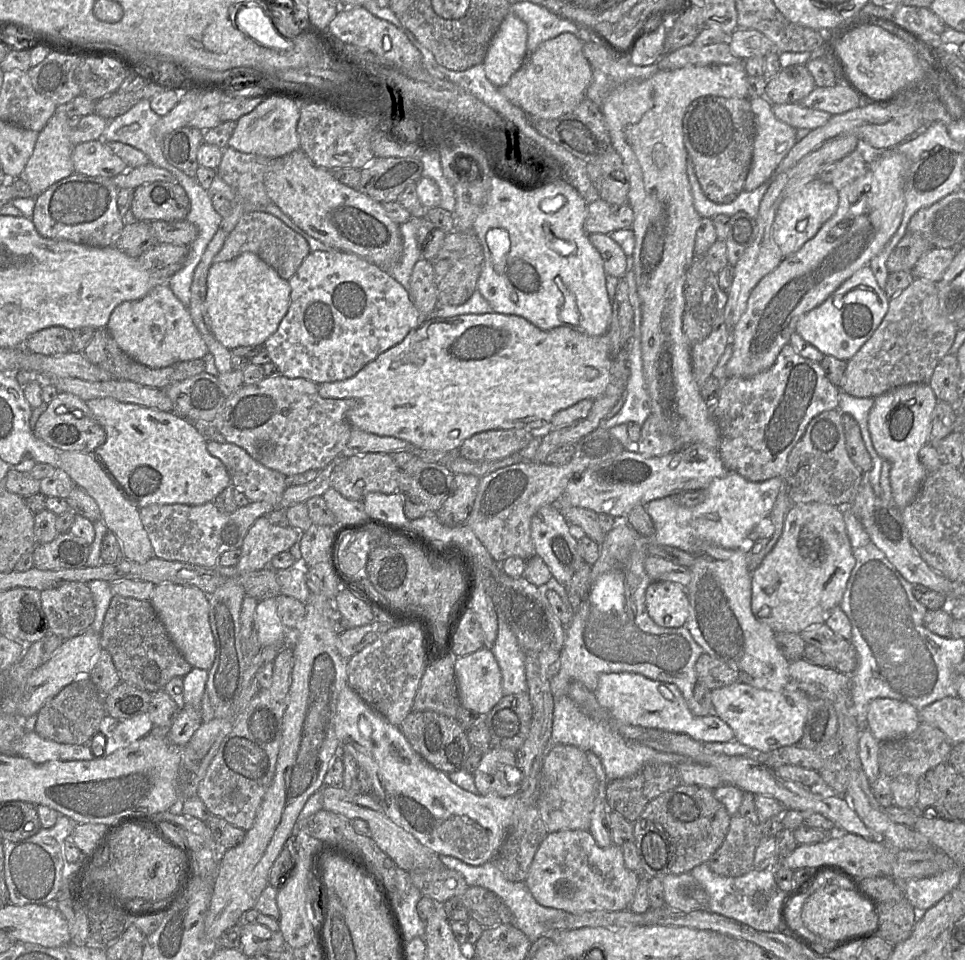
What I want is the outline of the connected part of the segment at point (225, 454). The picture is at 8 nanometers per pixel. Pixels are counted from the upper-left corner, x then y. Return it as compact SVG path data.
M209 440L207 441L207 449L224 463L230 475L231 484L244 492L250 502L265 501L273 505L274 510L283 509L280 508L280 500L288 487L284 474L263 466L254 460L246 450L234 443Z

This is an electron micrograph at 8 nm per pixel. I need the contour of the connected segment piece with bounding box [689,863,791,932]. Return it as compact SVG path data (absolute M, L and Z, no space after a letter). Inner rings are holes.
M702 863L689 873L708 893L709 912L734 919L758 931L775 932L785 927L784 908L791 889L784 892L777 886L774 870L758 871L753 868L743 876L724 877L713 873L707 863Z

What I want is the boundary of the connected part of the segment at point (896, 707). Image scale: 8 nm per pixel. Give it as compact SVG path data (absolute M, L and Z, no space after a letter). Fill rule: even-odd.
M877 698L869 704L867 728L880 743L903 738L919 724L917 709L907 702Z

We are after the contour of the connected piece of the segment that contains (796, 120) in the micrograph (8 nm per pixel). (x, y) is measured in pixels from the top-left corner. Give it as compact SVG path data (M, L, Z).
M800 103L772 104L774 115L795 129L812 131L824 126L832 117L825 111L808 108Z

